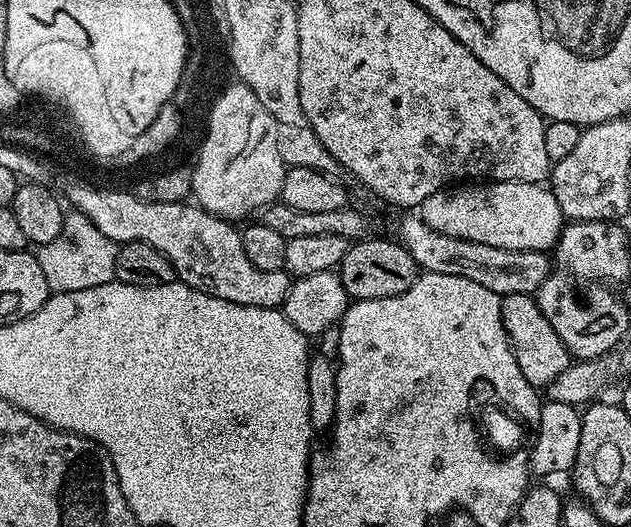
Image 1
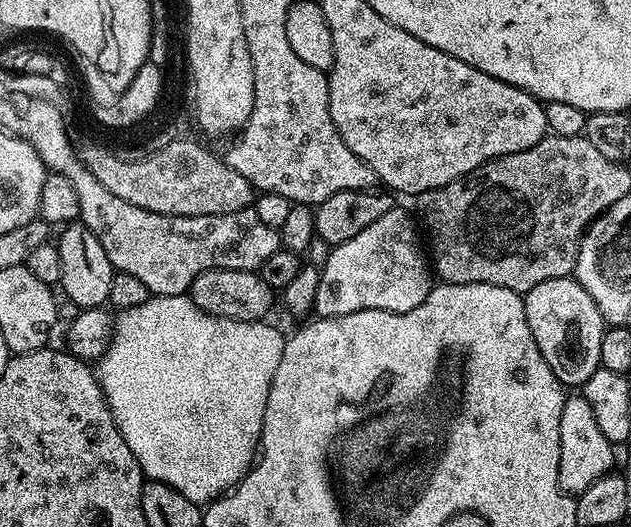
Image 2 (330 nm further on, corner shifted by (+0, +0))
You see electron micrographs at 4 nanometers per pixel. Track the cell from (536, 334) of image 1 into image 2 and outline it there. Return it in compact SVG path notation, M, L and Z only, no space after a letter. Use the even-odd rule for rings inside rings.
M559 276L538 282L538 286L523 293L523 297L526 322L530 322L530 334L534 334L534 342L538 342L542 358L546 358L546 366L554 370L554 378L558 378L565 386L583 386L590 374L594 374L600 367L602 334L606 327L598 306L594 306L594 298L590 298L590 294L586 294L586 290L582 290L582 286L572 276Z

